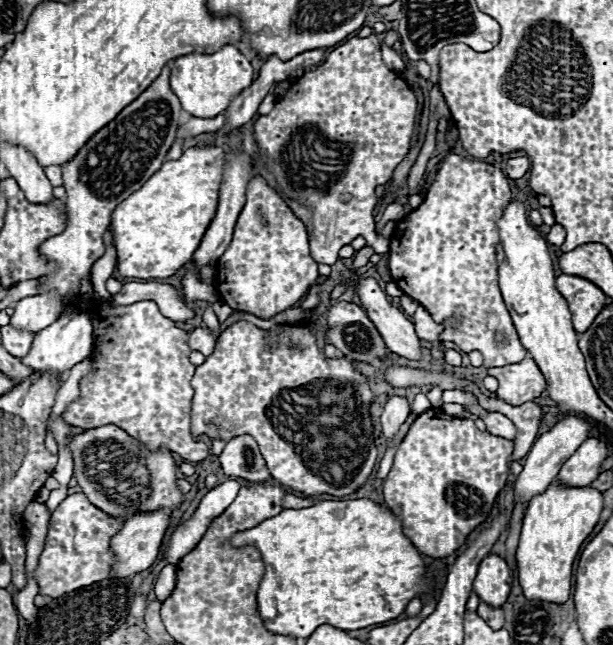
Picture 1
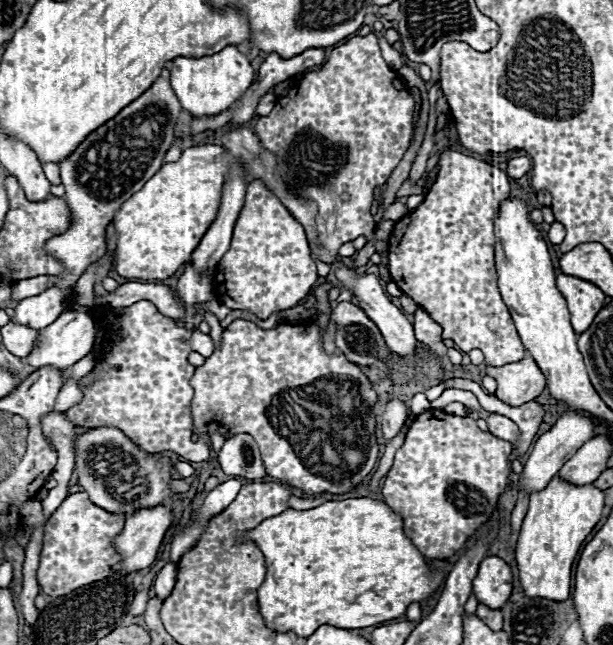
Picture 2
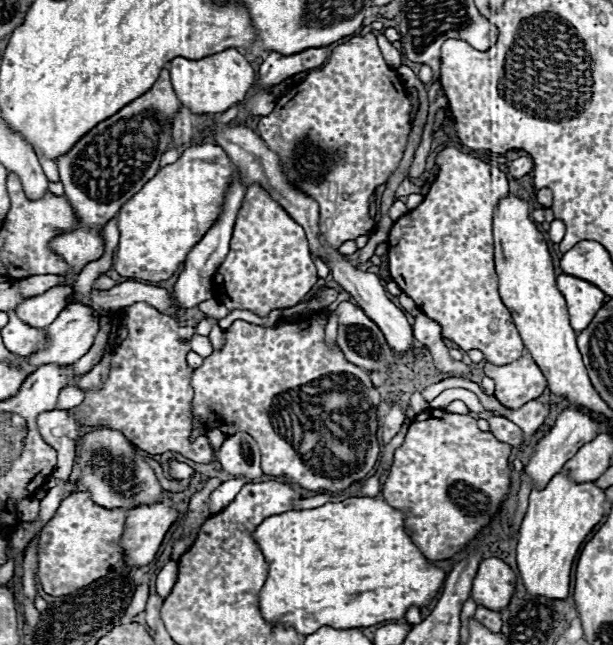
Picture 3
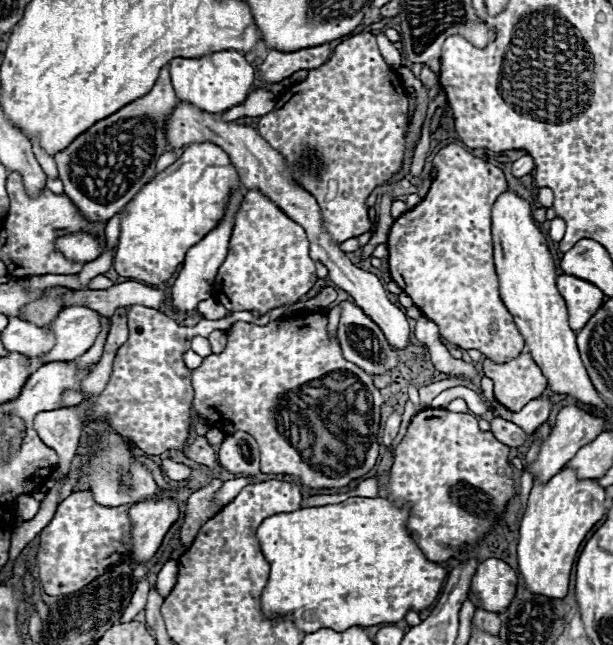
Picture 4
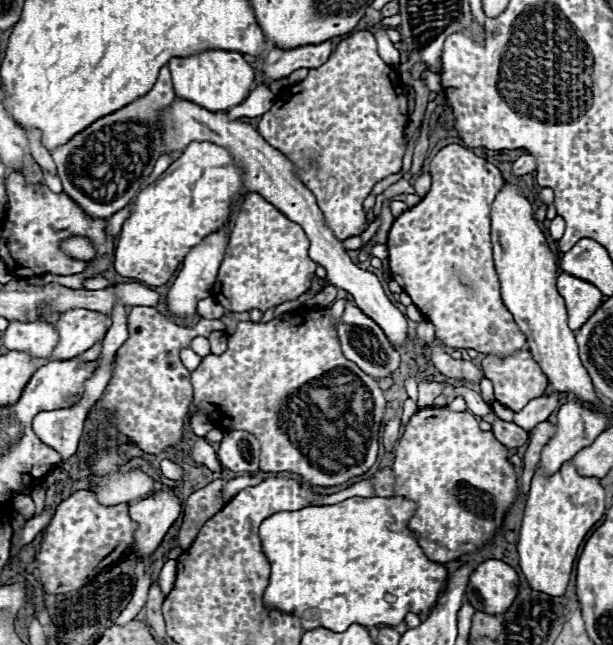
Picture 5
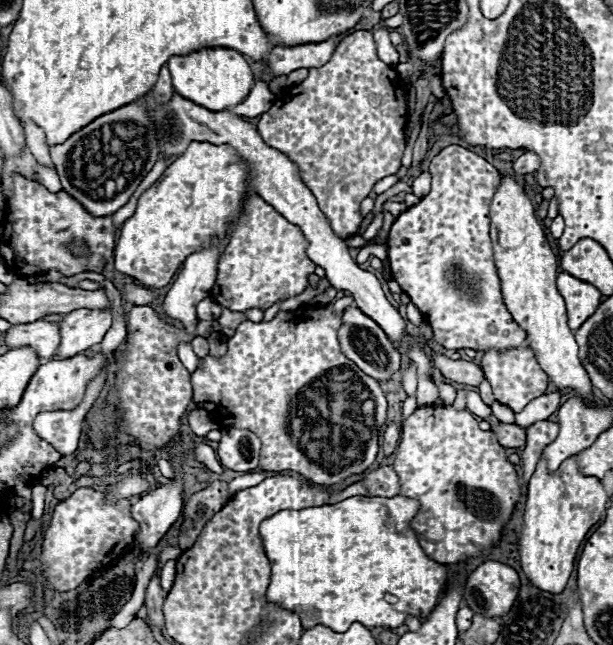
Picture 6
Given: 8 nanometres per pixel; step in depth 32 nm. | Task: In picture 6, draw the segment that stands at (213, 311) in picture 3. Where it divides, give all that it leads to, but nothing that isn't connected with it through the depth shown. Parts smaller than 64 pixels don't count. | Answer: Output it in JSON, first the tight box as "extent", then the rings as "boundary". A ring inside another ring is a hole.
{"extent":[196,298,222,320],"boundary":[[[204,298],[198,306],[196,306],[198,318],[200,320],[218,320],[218,316],[222,314],[222,306],[216,304],[212,298]]]}

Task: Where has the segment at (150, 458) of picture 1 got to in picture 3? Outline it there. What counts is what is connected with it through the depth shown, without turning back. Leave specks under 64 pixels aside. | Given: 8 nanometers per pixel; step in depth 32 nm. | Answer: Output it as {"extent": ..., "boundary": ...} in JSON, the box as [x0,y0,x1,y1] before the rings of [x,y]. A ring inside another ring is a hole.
{"extent":[76,428,170,510],"boundary":[[[114,428],[92,430],[78,440],[76,448],[78,448],[76,456],[80,468],[80,484],[86,486],[86,490],[92,494],[92,500],[98,506],[104,506],[108,510],[116,508],[132,510],[136,506],[156,504],[168,498],[170,492],[160,486],[154,468],[148,464],[148,454],[140,452],[122,432]]]}

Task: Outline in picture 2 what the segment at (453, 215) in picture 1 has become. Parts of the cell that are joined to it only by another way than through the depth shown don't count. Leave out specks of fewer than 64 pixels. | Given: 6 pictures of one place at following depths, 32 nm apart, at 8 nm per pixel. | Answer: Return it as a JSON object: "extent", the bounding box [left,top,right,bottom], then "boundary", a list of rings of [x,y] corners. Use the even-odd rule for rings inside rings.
{"extent":[388,150,526,366],"boundary":[[[446,150],[440,156],[436,180],[430,186],[424,202],[396,222],[394,232],[388,240],[388,268],[398,288],[416,304],[420,304],[434,322],[442,324],[442,340],[452,340],[462,352],[482,350],[484,362],[488,366],[518,362],[526,356],[510,312],[500,298],[498,276],[494,266],[494,220],[500,214],[502,202],[508,198],[510,184],[506,172],[472,156]]]}

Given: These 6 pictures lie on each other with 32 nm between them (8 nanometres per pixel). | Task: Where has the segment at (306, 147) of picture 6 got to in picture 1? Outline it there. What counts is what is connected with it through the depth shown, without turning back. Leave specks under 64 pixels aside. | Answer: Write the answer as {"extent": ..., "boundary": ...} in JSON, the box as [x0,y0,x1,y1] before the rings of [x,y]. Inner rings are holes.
{"extent":[254,40,418,266],"boundary":[[[346,40],[332,50],[318,68],[304,72],[288,88],[284,98],[276,102],[270,114],[256,120],[254,138],[258,154],[266,158],[268,172],[274,176],[286,198],[308,206],[312,212],[310,250],[316,262],[332,266],[338,260],[340,248],[350,244],[356,236],[364,236],[366,245],[371,246],[375,253],[389,252],[390,239],[374,232],[372,212],[380,200],[376,188],[392,178],[394,168],[408,154],[416,124],[416,108],[418,100],[408,82],[388,70],[382,62],[378,40]]]}

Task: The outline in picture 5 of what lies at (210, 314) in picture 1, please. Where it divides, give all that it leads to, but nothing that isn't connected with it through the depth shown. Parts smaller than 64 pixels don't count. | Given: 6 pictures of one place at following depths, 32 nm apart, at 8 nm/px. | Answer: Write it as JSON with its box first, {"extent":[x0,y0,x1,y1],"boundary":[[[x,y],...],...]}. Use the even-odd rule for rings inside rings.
{"extent":[208,330,228,354],"boundary":[[[218,330],[208,336],[210,346],[212,346],[212,354],[222,354],[226,350],[226,338],[228,336],[224,332],[218,332]]]}

